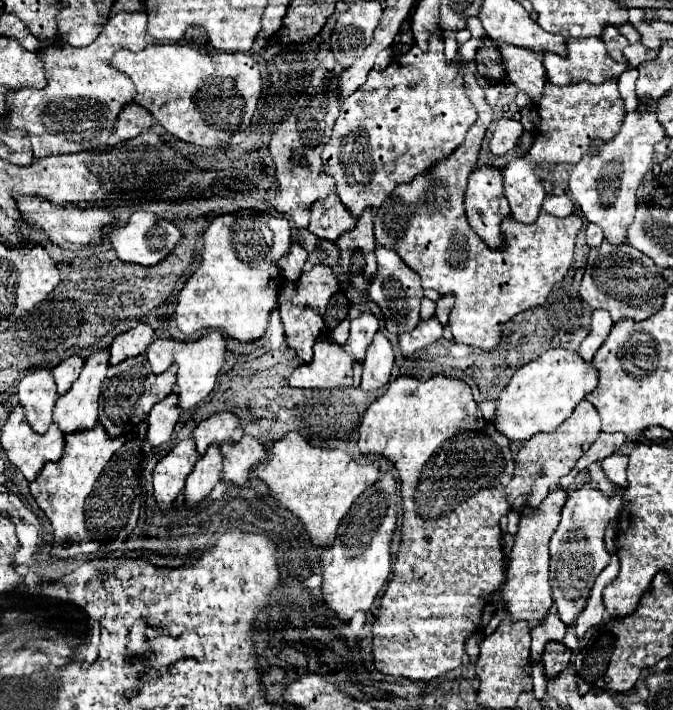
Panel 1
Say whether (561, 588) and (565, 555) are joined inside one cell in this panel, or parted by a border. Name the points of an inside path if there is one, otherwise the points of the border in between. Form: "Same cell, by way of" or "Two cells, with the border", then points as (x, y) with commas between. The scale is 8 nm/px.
Same cell, by way of (565, 572)

